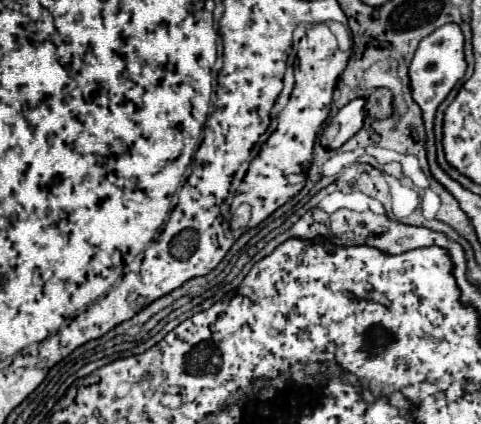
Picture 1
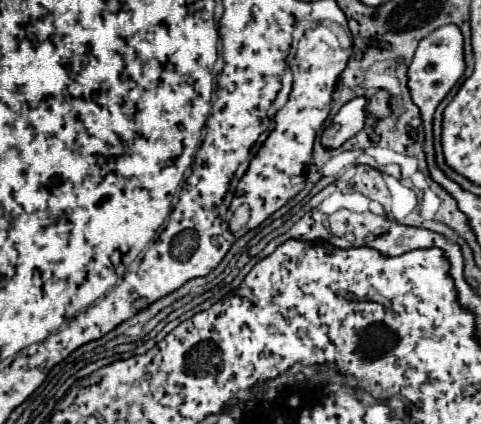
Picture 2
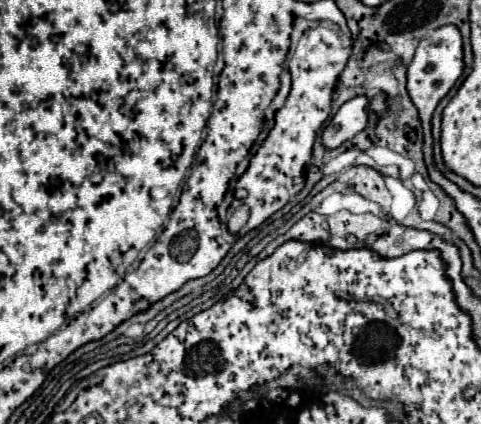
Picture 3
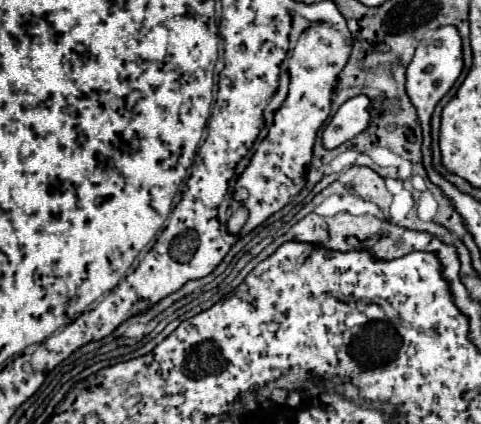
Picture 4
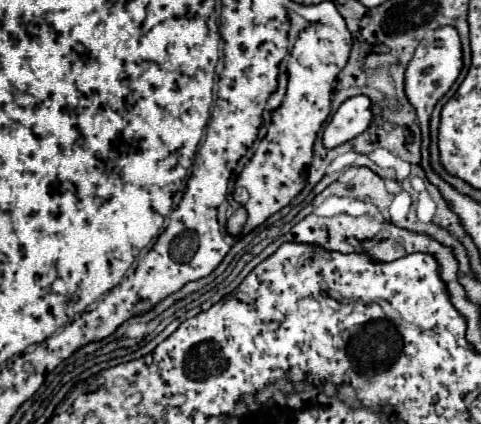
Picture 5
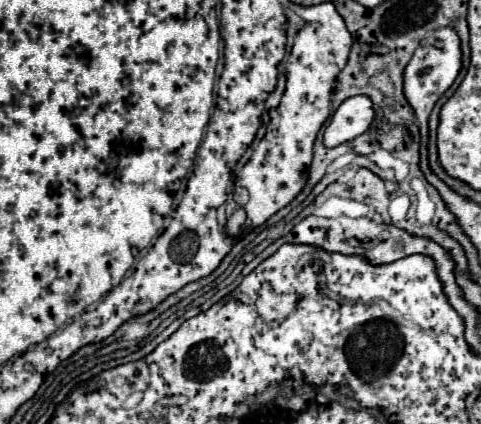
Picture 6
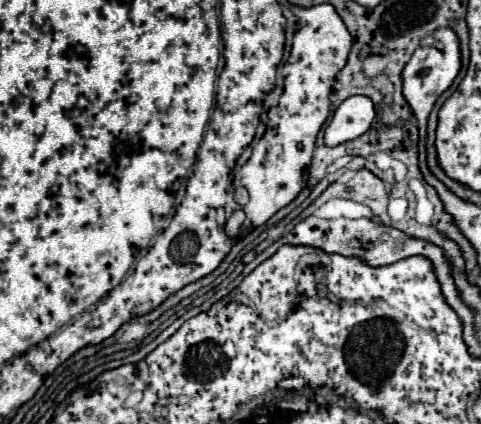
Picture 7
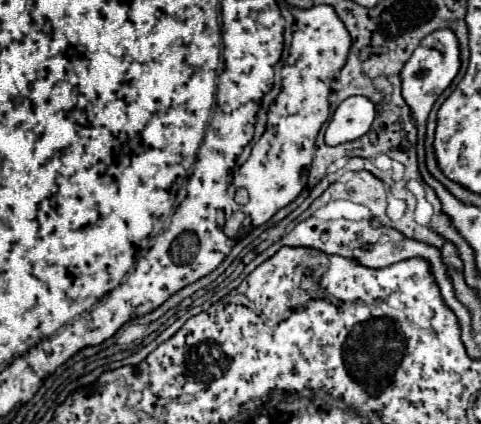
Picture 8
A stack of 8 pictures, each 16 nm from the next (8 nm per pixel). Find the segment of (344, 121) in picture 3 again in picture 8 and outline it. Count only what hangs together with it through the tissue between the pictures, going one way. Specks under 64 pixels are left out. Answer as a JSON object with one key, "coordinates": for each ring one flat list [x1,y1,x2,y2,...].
{"coordinates":[[364,96,346,98,334,112,326,128,326,144,344,144,354,142,368,134,374,122,374,104]]}

